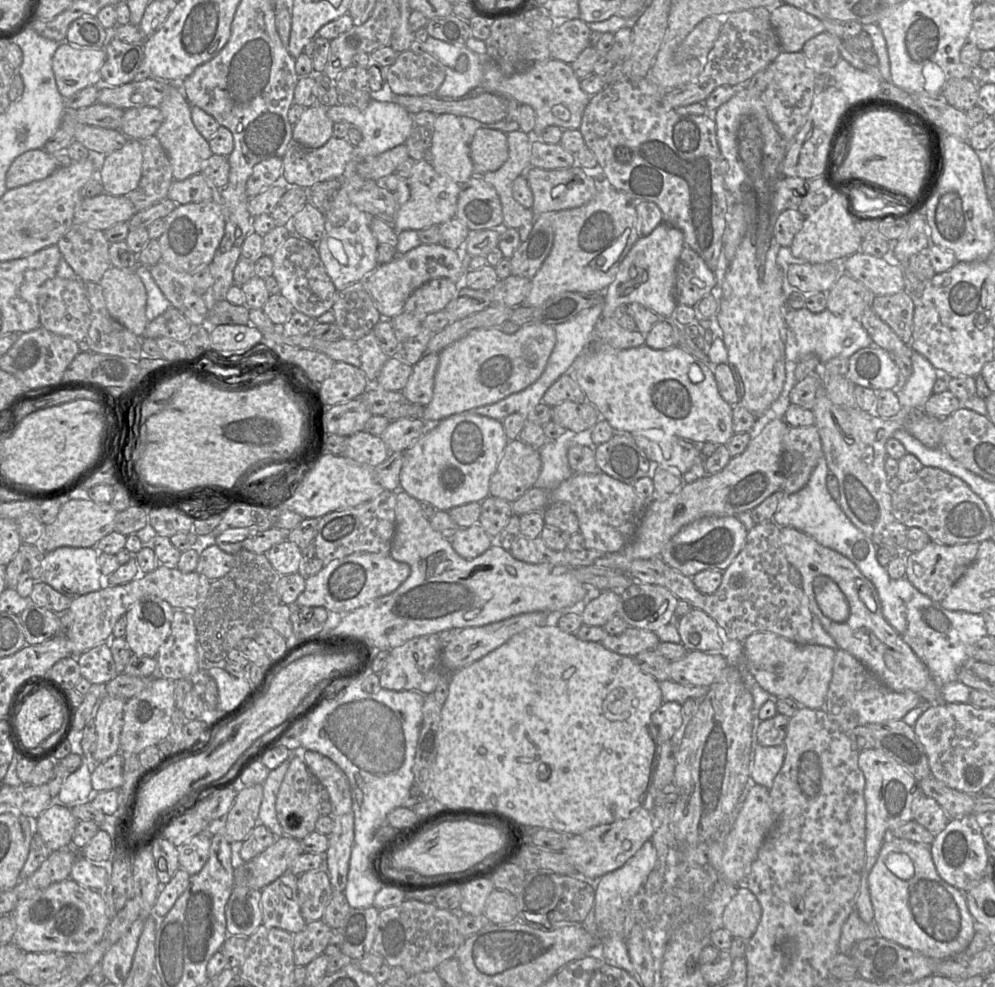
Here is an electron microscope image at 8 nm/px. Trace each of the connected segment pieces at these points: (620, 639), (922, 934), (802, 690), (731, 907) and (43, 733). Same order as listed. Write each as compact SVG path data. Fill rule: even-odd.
M629 626L621 634L607 634L600 643L615 653L635 657L639 653L655 649L659 642L656 632Z
M888 835L868 876L870 899L874 910L873 923L887 940L934 959L953 958L970 944L978 928L971 915L964 893L944 881L933 862L930 845Z
M768 631L754 632L742 643L745 669L771 698L791 698L810 709L822 707L832 677L835 649L815 643L799 644Z
M740 887L723 911L722 928L732 937L748 940L755 933L761 914L755 895L748 888Z
M45 689L30 697L20 709L16 725L23 743L31 749L39 748L62 727L61 706Z

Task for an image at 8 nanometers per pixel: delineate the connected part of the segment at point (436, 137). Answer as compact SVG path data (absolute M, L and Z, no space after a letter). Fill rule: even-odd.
M454 114L437 115L429 150L429 162L434 169L458 184L474 176L466 133L459 117Z

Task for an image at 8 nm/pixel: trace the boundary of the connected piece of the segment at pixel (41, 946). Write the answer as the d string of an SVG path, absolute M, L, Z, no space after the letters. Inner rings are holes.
M71 878L53 883L32 897L21 900L11 915L15 922L13 942L26 953L55 952L66 955L85 953L101 941L110 921L103 894L81 886Z

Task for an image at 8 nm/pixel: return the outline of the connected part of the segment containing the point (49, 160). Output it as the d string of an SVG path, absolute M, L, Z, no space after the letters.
M33 149L15 158L6 173L7 189L43 180L57 170L52 156L43 149Z

